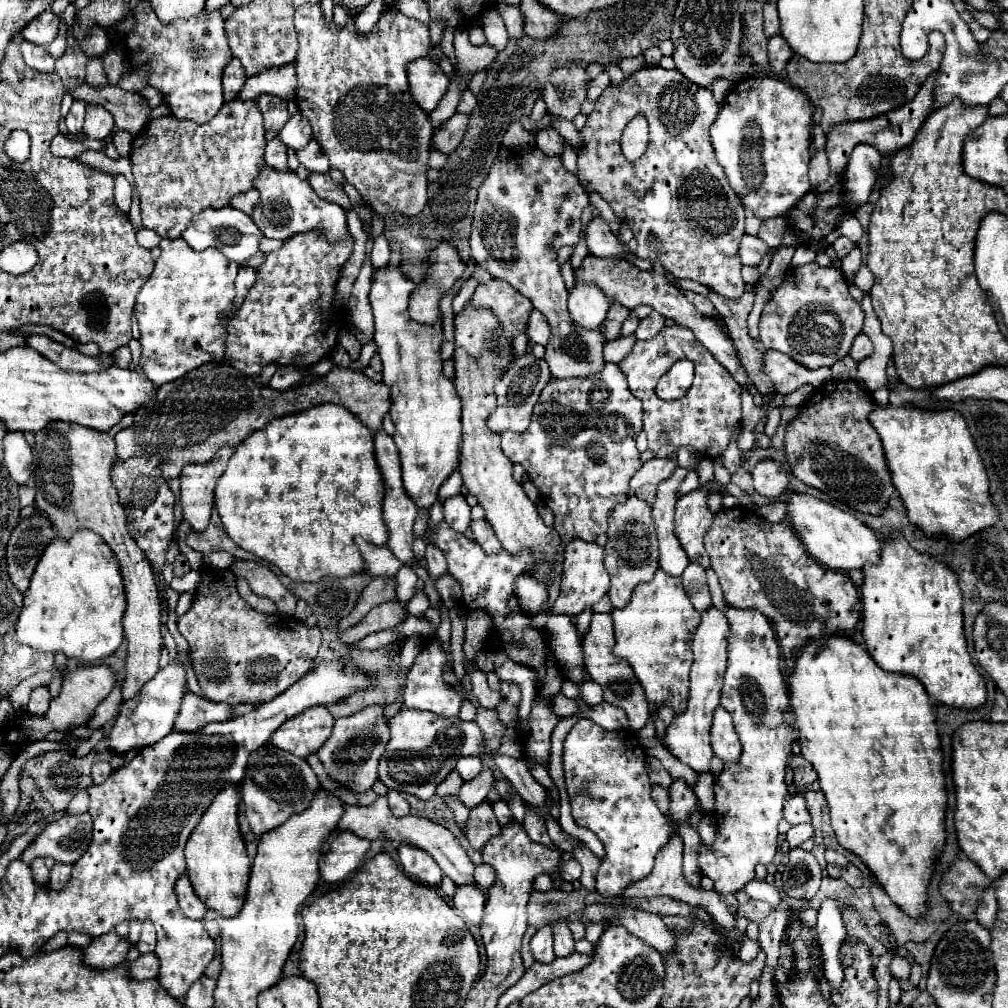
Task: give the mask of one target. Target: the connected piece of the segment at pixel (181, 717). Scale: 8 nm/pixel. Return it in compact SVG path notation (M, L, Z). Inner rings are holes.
M187 693L185 701L181 703L181 713L177 715L177 725L173 725L173 729L193 733L193 731L201 731L207 723L227 721L231 717L233 717L231 705L213 703L195 693Z

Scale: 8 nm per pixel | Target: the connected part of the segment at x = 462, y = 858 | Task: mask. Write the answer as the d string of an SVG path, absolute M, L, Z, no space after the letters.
M387 795L377 797L377 801L375 801L373 805L369 805L369 807L349 805L349 809L345 809L345 817L341 817L341 825L337 825L337 829L349 829L349 831L357 833L359 837L365 837L365 839L371 839L371 841L385 837L385 839L393 839L393 841L399 841L399 843L407 843L407 845L419 847L419 849L427 851L427 853L439 863L441 871L443 871L449 879L453 879L457 885L475 885L475 887L479 887L479 885L475 883L475 879L473 879L473 871L475 871L477 865L469 859L469 855L465 853L465 849L459 845L457 837L455 837L447 827L443 827L443 825L439 825L439 823L435 823L435 821L431 821L431 819L417 817L417 815L407 815L407 817L395 817L395 815L391 815L389 805L387 805Z

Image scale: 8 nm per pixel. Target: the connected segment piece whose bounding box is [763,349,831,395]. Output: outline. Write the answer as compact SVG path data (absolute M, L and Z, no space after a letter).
M767 349L763 353L763 373L773 381L775 391L781 395L791 393L805 383L813 383L815 387L823 387L825 381L831 379L829 367L809 371L803 365L793 363L791 357L787 357L779 351L773 351L773 349Z

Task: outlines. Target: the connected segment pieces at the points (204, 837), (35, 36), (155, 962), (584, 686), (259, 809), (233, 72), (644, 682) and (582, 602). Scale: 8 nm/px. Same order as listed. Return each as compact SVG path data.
M227 785L203 813L199 825L193 829L187 845L185 845L185 859L187 859L187 877L193 885L195 895L203 901L203 905L225 919L237 917L243 909L245 895L247 895L247 881L251 871L251 861L245 851L245 843L239 833L237 825L237 803L239 793L235 785Z
M45 11L41 13L37 19L33 19L23 31L21 35L41 47L47 47L53 43L53 39L59 35L59 27L61 27L61 17L57 17L53 11Z
M155 953L141 955L137 961L133 961L129 965L129 971L131 971L133 979L141 979L141 981L143 979L153 979L159 973L159 957Z
M587 679L587 683L585 683L585 681L583 681L583 683L577 683L577 687L579 687L579 691L581 691L581 699L583 699L587 705L595 707L595 705L603 703L603 689L601 689L601 685L595 683L593 679Z
M263 745L249 755L247 771L241 781L241 799L245 803L245 817L255 835L261 835L283 821L291 813L299 813L309 807L313 793L319 789L317 775L311 771L309 763L289 751L277 749L273 745Z
M231 57L231 61L223 69L223 95L225 95L225 101L233 101L237 97L237 93L241 91L245 79L247 77L241 69L241 61L237 61L237 57Z
M661 567L647 583L639 583L631 601L623 609L611 611L615 623L613 653L625 659L635 671L649 705L667 705L675 715L685 711L689 693L689 667L693 661L691 641L701 615L689 601L681 577L665 573Z
M573 539L565 547L565 561L563 561L563 577L561 577L561 593L555 601L555 613L575 617L583 609L599 603L599 599L609 591L609 573L603 565L605 547L597 543L587 543L581 539Z

